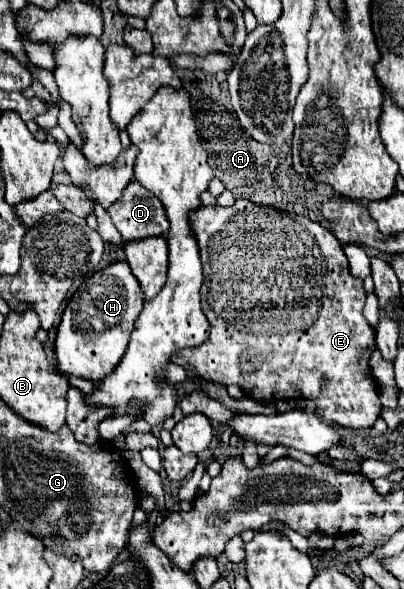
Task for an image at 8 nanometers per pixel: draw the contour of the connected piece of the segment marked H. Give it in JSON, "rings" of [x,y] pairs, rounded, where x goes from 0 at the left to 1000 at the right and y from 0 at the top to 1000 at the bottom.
{"rings":[[[285,445],[205,479],[176,503],[141,553],[136,625],[146,625],[146,635],[230,649],[245,649],[275,635],[275,628],[285,628],[295,618],[295,608],[309,601],[349,523],[354,496],[314,445]]]}

